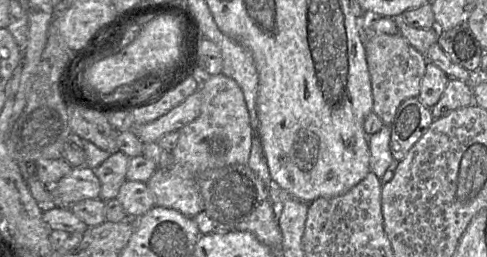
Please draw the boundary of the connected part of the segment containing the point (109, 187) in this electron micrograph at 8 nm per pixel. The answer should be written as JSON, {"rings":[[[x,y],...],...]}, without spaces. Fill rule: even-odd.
{"rings":[[[119,150],[111,154],[97,168],[92,169],[100,181],[101,200],[108,201],[117,197],[120,187],[127,180],[129,160],[130,158]]]}

